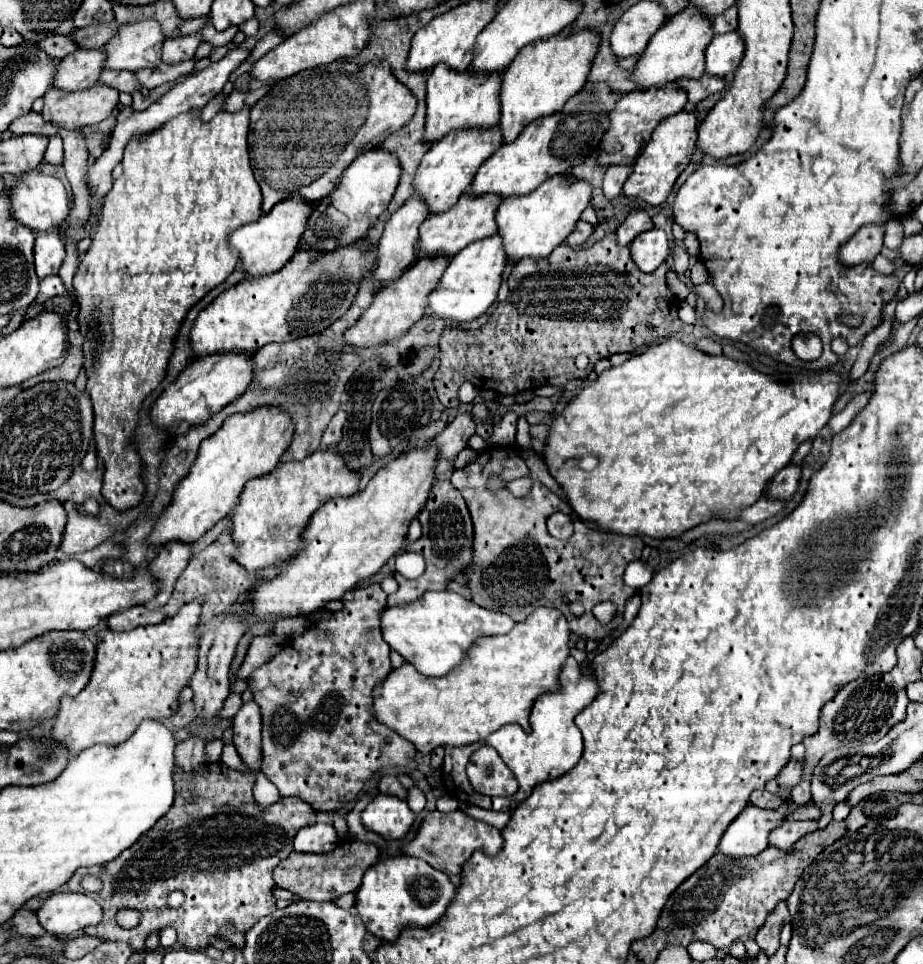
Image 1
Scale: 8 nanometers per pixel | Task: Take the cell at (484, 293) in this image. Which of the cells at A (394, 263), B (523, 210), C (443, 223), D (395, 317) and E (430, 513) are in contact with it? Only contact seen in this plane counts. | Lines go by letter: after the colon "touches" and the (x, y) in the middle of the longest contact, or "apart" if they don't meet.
A: apart
B: touches (501, 246)
C: touches (472, 243)
D: touches (436, 285)
E: apart

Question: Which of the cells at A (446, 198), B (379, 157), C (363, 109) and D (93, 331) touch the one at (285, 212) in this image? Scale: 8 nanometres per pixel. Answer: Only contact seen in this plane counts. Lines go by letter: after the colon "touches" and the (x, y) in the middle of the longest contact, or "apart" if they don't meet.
A: apart
B: touches (305, 225)
C: touches (289, 198)
D: touches (235, 230)

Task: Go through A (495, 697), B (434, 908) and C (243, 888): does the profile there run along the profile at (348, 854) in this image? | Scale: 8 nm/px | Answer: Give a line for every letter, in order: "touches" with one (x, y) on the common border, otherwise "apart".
A: apart
B: touches (365, 870)
C: touches (276, 866)

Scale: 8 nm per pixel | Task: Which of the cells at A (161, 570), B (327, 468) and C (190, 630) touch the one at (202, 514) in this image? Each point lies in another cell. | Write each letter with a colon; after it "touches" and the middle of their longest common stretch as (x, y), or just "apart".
A: touches (173, 540)
B: touches (247, 482)
C: apart

